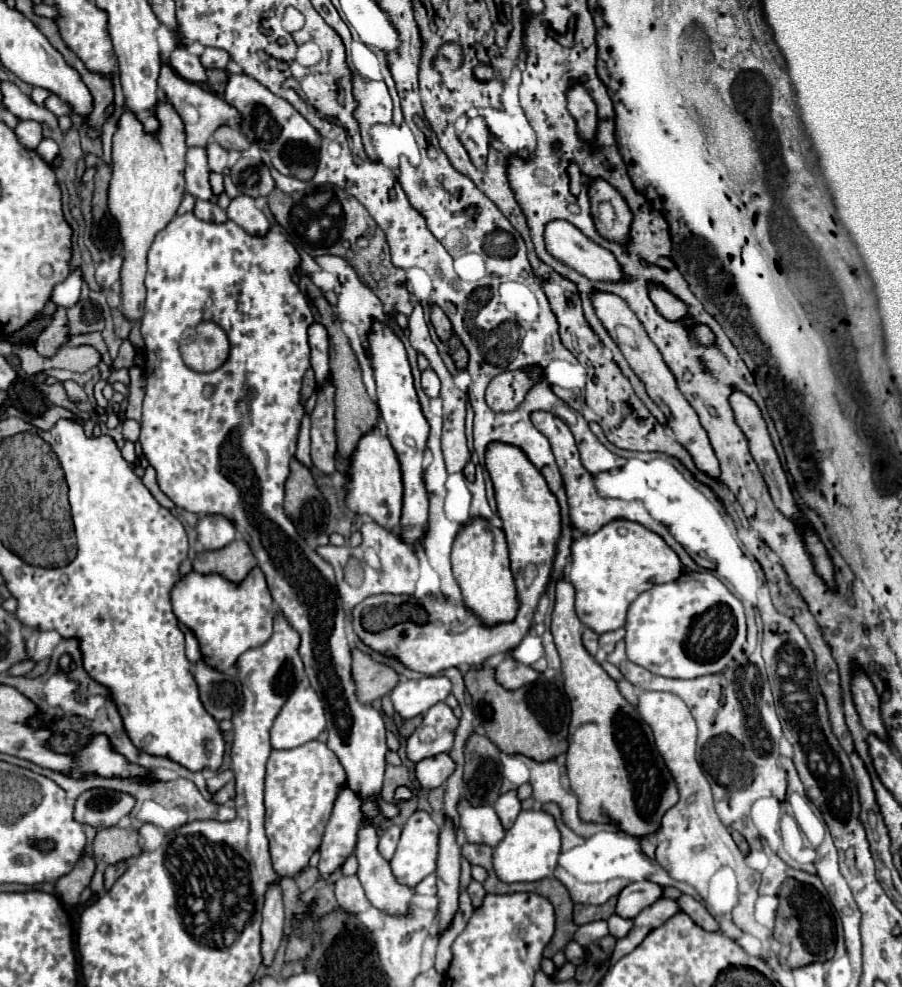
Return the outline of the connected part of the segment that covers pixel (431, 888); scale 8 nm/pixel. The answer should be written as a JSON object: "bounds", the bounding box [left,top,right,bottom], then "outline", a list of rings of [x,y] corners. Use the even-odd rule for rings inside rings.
{"bounds":[415,874,437,896],"outline":[[[429,874],[425,880],[421,880],[421,882],[415,886],[415,892],[417,892],[417,894],[429,894],[429,896],[435,896],[435,894],[437,894],[435,880],[437,880],[437,876],[435,876],[435,874]]]}

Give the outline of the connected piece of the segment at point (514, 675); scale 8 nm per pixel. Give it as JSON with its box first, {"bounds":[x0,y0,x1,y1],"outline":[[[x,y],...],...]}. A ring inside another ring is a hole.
{"bounds":[497,658,541,690],"outline":[[[505,658],[499,666],[497,666],[497,682],[501,682],[503,686],[509,686],[509,690],[521,688],[525,684],[531,684],[539,678],[541,674],[537,670],[533,670],[531,666],[515,660],[515,658]]]}

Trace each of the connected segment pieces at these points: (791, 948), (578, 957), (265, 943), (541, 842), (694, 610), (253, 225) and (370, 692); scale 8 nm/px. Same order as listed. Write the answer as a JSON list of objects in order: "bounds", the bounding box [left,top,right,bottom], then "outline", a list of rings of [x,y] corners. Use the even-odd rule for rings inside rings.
[{"bounds":[775,878,835,968],"outline":[[[789,878],[783,882],[779,892],[779,908],[777,908],[777,922],[775,922],[775,940],[781,944],[781,964],[789,968],[799,968],[811,962],[827,962],[835,954],[835,918],[831,904],[809,884],[801,884],[795,878]]]},{"bounds":[565,942,585,964],"outline":[[[569,942],[569,946],[565,946],[565,954],[567,954],[567,960],[571,964],[583,964],[585,958],[583,958],[583,948],[577,944],[577,942]]]},{"bounds":[261,886,285,966],"outline":[[[271,886],[265,896],[263,906],[263,924],[261,924],[261,956],[263,966],[271,966],[275,952],[283,940],[285,914],[283,914],[283,896],[279,886]]]},{"bounds":[493,810,561,882],"outline":[[[521,810],[513,828],[493,850],[493,866],[503,882],[535,882],[551,878],[561,854],[561,832],[555,818],[543,810]]]},{"bounds":[627,572,747,678],"outline":[[[685,572],[681,578],[643,592],[627,612],[627,658],[667,678],[717,674],[743,650],[747,622],[743,602],[711,572]]]},{"bounds":[227,194,269,234],"outline":[[[239,194],[231,200],[227,208],[227,218],[239,224],[249,234],[265,234],[265,230],[269,230],[267,216],[255,206],[255,200],[245,194]]]},{"bounds":[353,650,399,704],"outline":[[[353,650],[353,680],[357,686],[357,696],[361,702],[369,704],[375,698],[389,694],[397,686],[399,676],[393,668],[371,660],[359,650]]]}]

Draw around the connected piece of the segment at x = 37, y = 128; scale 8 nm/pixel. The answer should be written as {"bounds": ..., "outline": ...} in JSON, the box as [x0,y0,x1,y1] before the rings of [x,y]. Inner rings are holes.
{"bounds":[15,120,43,150],"outline":[[[21,120],[21,122],[15,126],[15,134],[17,134],[19,142],[21,142],[25,148],[31,148],[31,150],[35,150],[37,144],[41,142],[41,138],[43,138],[41,124],[35,122],[35,120]]]}

